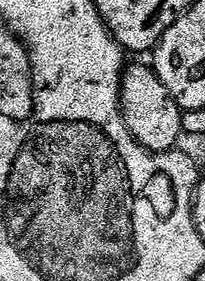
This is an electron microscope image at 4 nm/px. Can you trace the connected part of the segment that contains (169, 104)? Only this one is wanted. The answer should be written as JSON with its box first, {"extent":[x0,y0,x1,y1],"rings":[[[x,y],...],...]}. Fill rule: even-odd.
{"extent":[120,63,183,152],"rings":[[[129,63],[120,78],[120,114],[130,134],[147,152],[171,152],[183,131],[183,111],[162,86],[155,67]]]}

